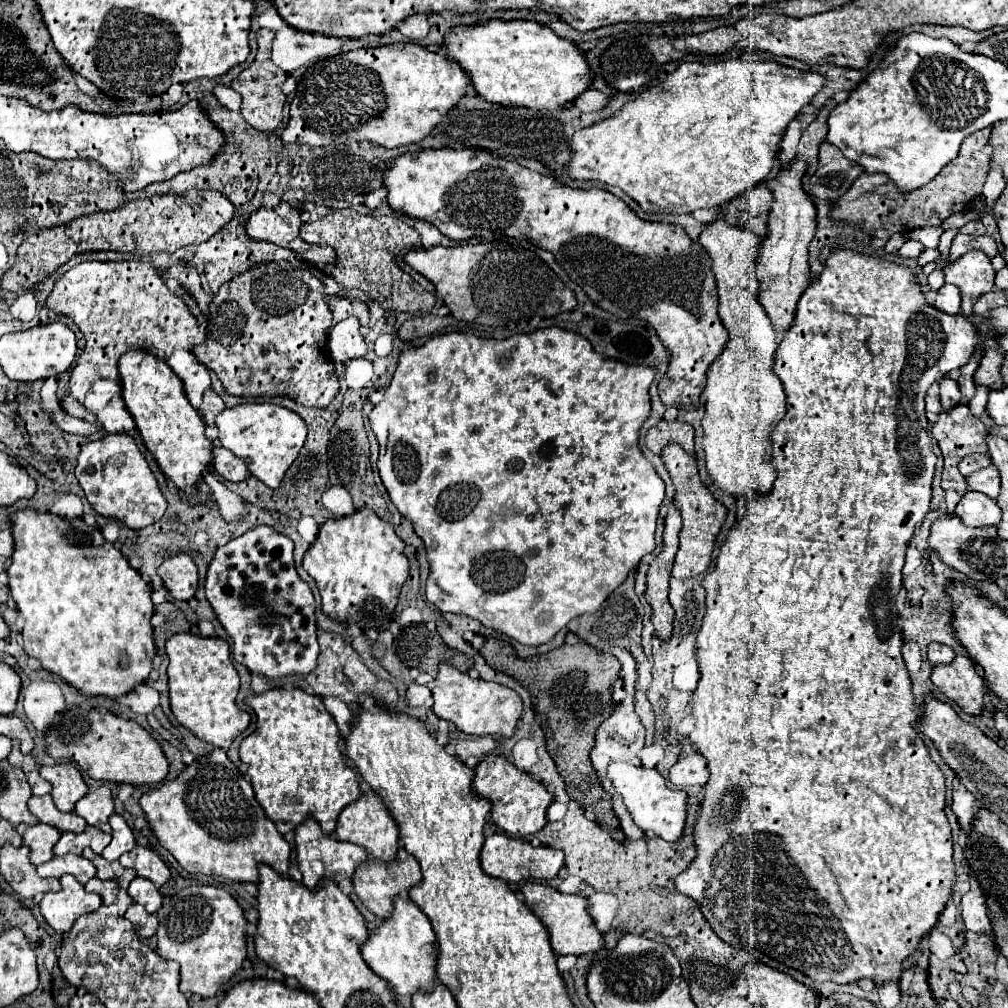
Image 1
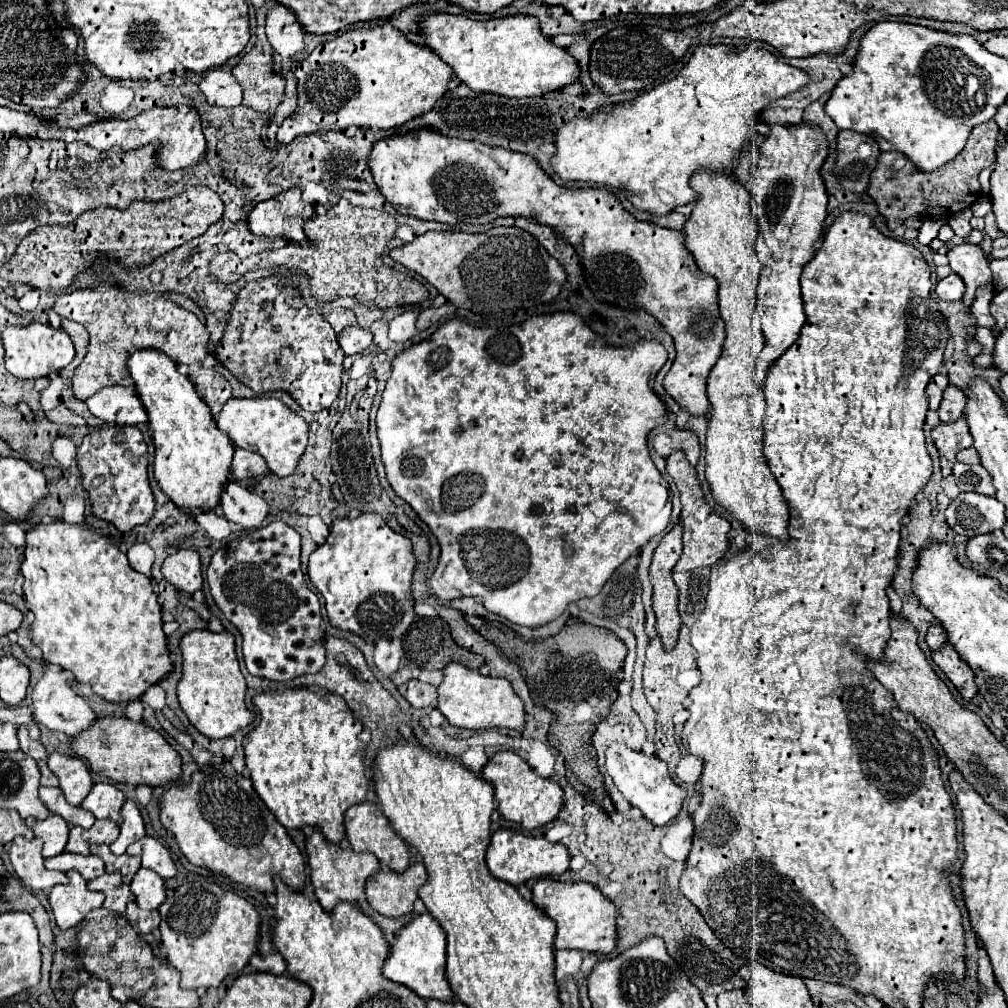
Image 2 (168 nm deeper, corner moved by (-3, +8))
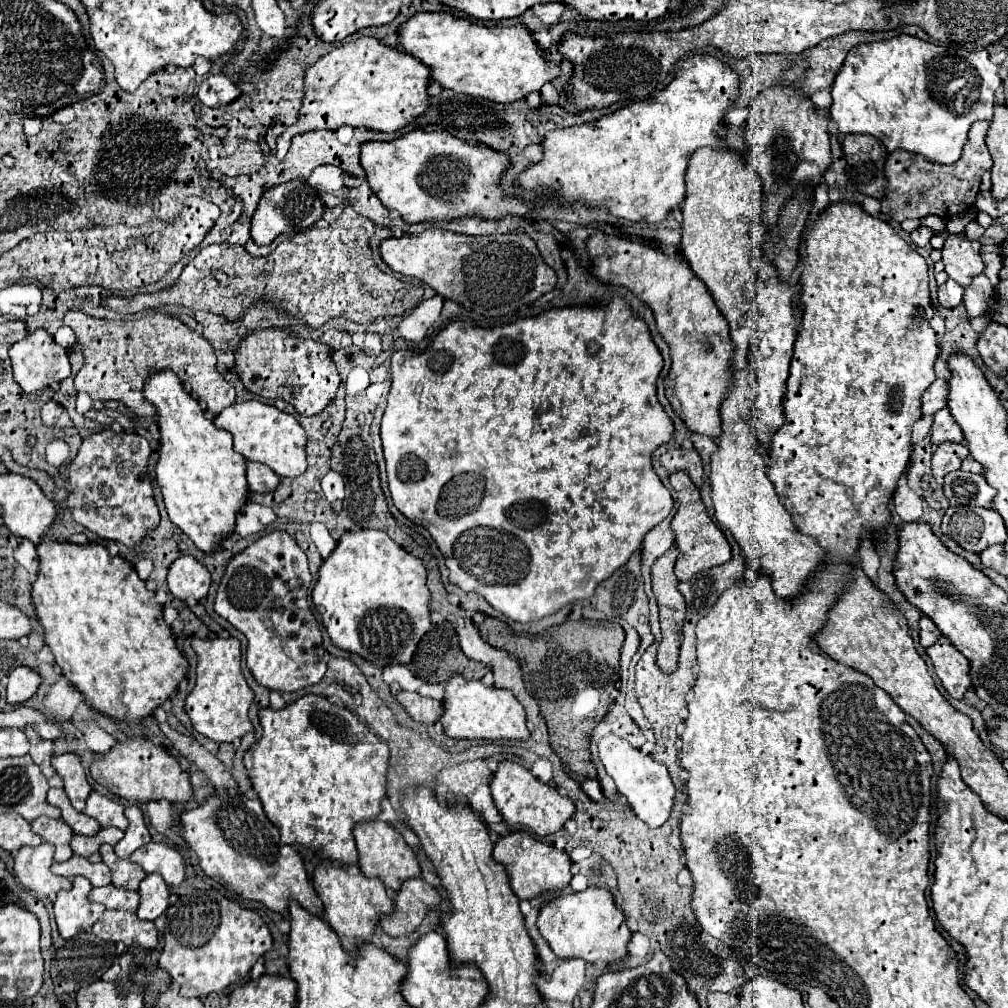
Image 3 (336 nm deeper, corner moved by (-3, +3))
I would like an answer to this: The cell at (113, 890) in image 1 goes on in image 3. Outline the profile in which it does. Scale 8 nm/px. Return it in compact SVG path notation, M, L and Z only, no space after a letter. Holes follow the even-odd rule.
M102 886L102 888L92 888L90 896L92 902L100 902L104 904L108 910L130 910L136 912L138 904L140 904L140 896L136 892L128 892L116 886Z

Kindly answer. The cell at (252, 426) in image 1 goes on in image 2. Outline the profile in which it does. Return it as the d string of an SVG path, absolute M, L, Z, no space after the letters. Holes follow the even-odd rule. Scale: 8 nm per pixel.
M272 397L228 399L216 423L220 431L228 433L234 445L262 455L268 469L278 477L288 477L294 473L296 463L308 443L308 423L282 401Z

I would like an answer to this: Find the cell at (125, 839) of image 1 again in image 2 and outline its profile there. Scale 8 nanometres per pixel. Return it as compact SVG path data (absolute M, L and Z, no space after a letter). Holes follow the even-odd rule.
M126 801L122 805L122 825L120 825L120 837L110 845L110 851L114 855L122 855L126 847L146 835L144 831L144 821L140 817L140 811L134 801Z

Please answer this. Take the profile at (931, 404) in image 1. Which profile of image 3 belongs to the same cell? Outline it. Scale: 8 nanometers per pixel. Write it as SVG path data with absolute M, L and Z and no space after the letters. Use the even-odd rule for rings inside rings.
M934 380L932 386L922 396L922 414L932 416L946 406L946 380Z

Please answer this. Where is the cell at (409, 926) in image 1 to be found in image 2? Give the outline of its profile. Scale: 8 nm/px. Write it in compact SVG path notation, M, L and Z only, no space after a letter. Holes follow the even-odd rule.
M430 913L414 915L394 937L388 957L384 961L382 973L400 985L406 985L422 999L440 999L452 1001L452 989L444 977L444 961L446 961L446 935L444 929Z

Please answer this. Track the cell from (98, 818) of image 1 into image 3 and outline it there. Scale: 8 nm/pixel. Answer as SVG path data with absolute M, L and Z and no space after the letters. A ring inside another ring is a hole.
M96 790L90 792L84 812L88 816L96 818L100 822L100 826L116 826L120 830L128 828L128 820L124 816L124 806L116 800L110 800L110 798L98 794Z

